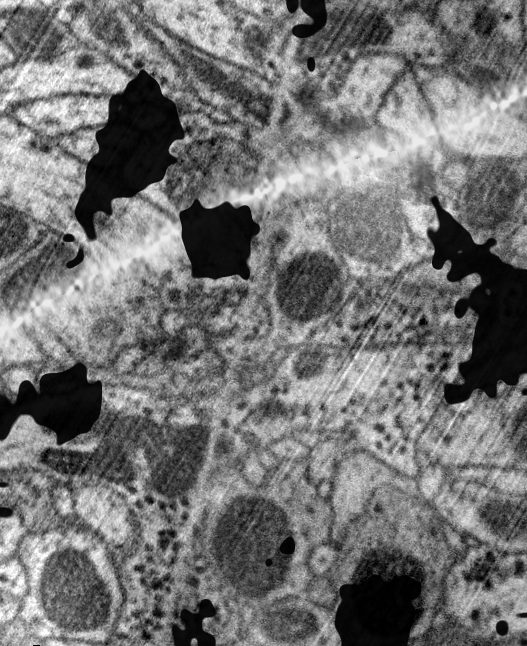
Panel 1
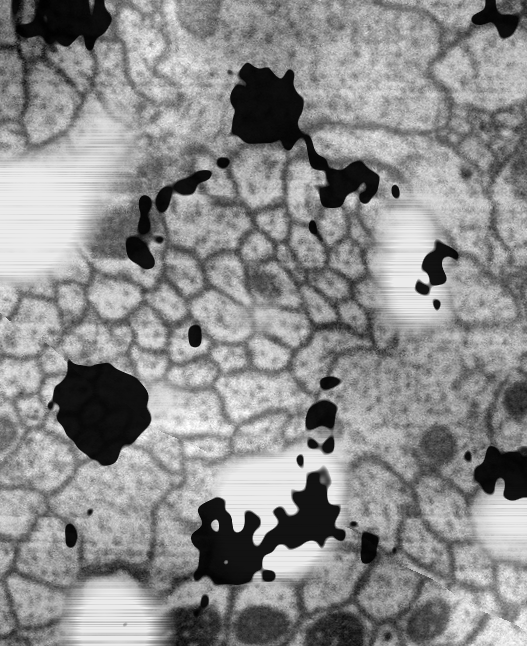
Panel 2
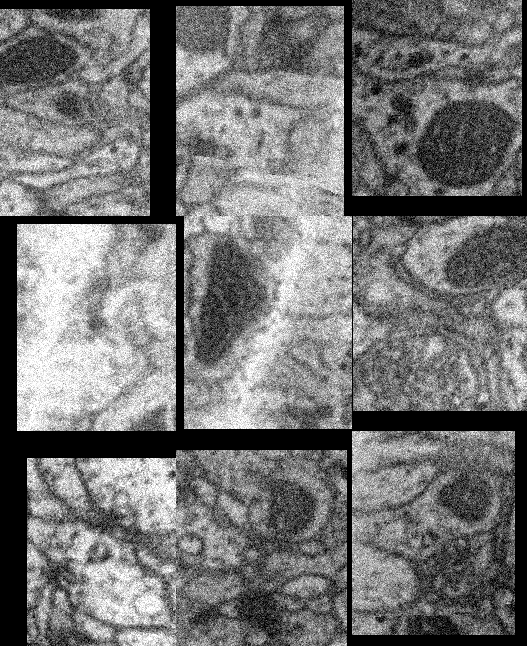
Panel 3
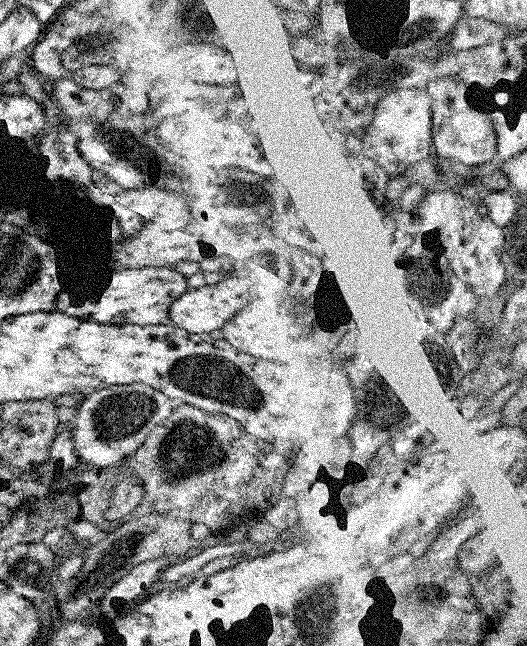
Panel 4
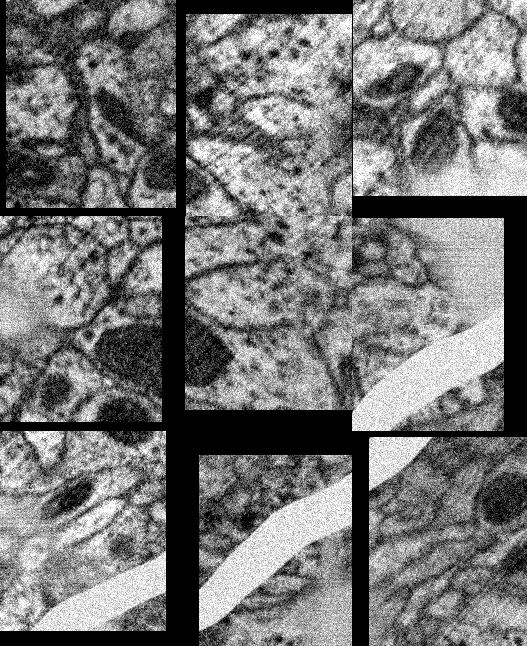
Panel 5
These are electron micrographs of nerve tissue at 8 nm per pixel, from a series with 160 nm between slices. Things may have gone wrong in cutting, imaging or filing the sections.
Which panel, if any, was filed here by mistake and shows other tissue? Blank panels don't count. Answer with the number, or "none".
2

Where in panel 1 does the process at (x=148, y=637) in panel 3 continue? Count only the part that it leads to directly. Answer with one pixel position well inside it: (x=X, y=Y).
(x=52, y=118)

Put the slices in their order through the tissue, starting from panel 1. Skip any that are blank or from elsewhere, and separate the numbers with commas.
1, 4, 5, 3

